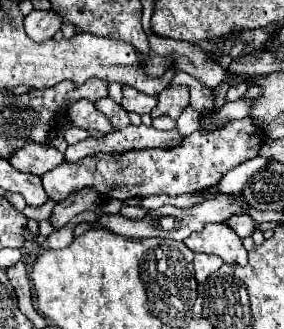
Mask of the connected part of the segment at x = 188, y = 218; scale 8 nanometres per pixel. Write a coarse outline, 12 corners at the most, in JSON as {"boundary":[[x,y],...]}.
{"boundary":[[217,195],[189,209],[165,205],[143,221],[103,215],[131,239],[183,241],[207,223],[249,213],[241,195]]}

